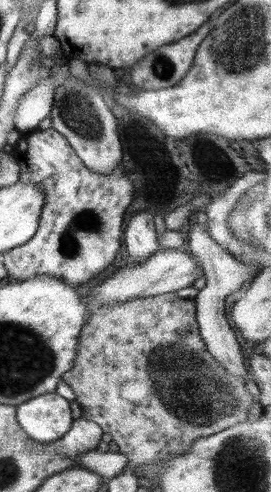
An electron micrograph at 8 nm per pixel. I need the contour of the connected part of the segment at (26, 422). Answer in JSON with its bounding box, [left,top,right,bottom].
[16,393,74,442]

